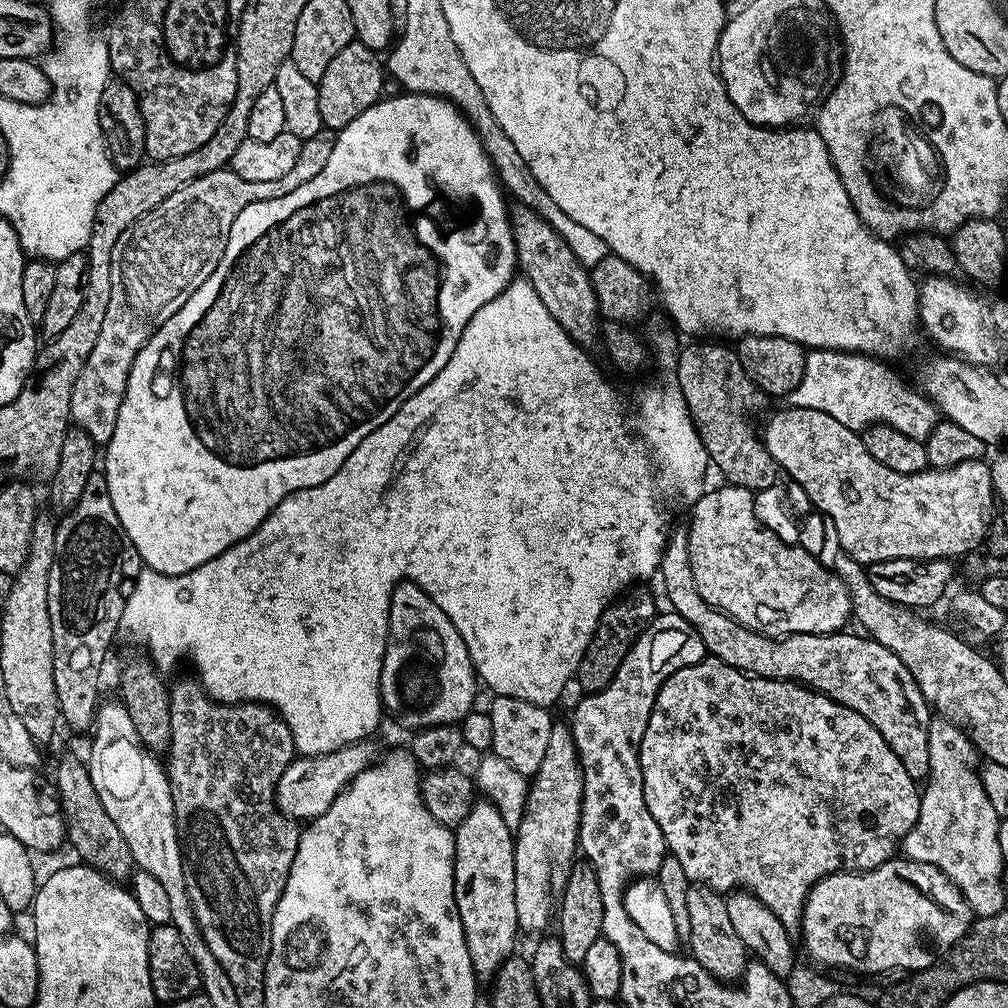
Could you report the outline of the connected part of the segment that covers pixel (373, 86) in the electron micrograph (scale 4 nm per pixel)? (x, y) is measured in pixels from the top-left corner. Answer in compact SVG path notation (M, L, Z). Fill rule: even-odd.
M353 42L342 46L338 54L334 54L334 59L330 61L330 66L326 66L326 74L318 81L318 111L322 114L324 128L328 130L339 130L344 128L358 114L370 110L376 101L381 99L386 81L386 68L373 49L367 48L365 44Z

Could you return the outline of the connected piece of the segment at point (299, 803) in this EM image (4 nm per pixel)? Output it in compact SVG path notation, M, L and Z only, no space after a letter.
M361 742L347 744L345 748L330 754L293 758L276 783L276 808L297 822L307 822L326 814L334 798L338 798L343 788L358 774L362 774L362 770L369 768L377 756L378 751L372 742Z

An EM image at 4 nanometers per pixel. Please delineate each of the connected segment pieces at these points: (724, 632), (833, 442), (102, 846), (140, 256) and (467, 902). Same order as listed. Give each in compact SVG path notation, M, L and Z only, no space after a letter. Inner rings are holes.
M680 526L667 533L664 553L660 559L658 580L668 591L668 605L677 612L702 638L709 657L734 666L739 672L761 676L767 680L790 680L821 692L834 702L862 714L882 738L898 754L898 762L906 766L906 774L917 782L927 781L930 770L930 707L918 688L914 675L902 664L902 659L867 635L855 636L849 630L794 634L777 638L763 636L726 615L711 608L694 586L694 572L690 570L688 529Z
M784 406L781 412L774 413L765 422L762 439L783 475L808 495L813 504L811 507L826 517L833 533L836 531L836 540L844 547L841 548L843 555L852 556L863 566L898 558L943 560L963 557L983 545L988 525L994 519L992 470L983 459L958 462L958 466L949 468L929 466L918 474L898 474L898 470L882 466L878 458L868 453L863 439L855 431L842 426L829 414L791 406Z
M66 757L56 768L54 792L60 801L67 843L69 845L72 843L73 850L80 855L77 857L88 867L98 870L112 880L131 881L136 863L130 854L130 846L126 846L126 838L122 838L122 830L114 826L114 818L106 814L106 806L102 806L102 798L98 798L98 790L94 790L94 782L90 782L87 763L83 759Z
M321 134L303 141L300 146L300 160L294 162L294 167L282 178L274 182L246 182L246 178L238 178L228 168L220 168L217 172L211 172L205 176L199 176L192 180L182 190L174 190L166 202L154 206L137 224L133 224L123 237L118 251L114 256L112 265L112 285L110 286L110 306L106 306L106 318L102 321L102 334L98 334L98 342L82 370L78 374L78 382L74 382L74 394L70 398L70 420L73 425L86 434L98 446L107 446L114 434L114 422L118 422L118 410L122 406L122 398L126 390L126 379L129 368L132 367L134 358L140 347L160 329L162 322L166 322L182 306L186 306L186 298L214 274L214 266L222 258L226 250L226 242L230 234L230 226L234 226L234 218L259 200L278 198L282 194L290 194L302 182L314 178L326 166L330 158L333 137ZM92 376L113 376L116 380L95 380Z
M487 802L473 804L470 814L454 829L456 833L456 861L454 862L454 898L458 906L458 918L462 918L462 930L466 946L470 950L470 962L477 977L491 978L502 962L517 951L518 910L514 910L514 832L502 822L502 814Z

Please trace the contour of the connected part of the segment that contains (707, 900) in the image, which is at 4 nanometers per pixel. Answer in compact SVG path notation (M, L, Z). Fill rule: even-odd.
M691 883L686 892L689 909L690 938L686 941L689 953L710 975L724 983L733 983L744 975L748 951L727 915L724 896L705 884Z

